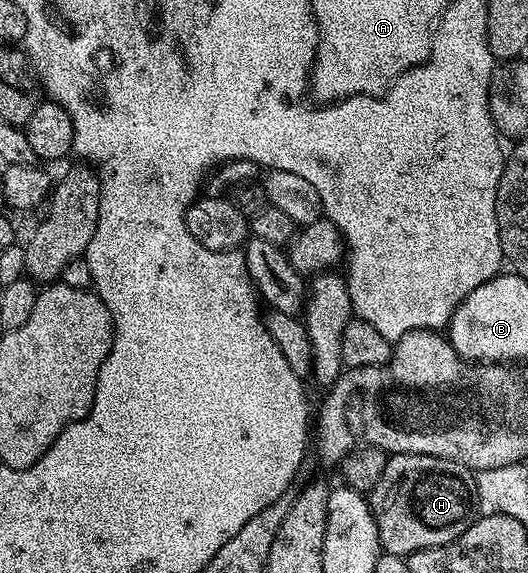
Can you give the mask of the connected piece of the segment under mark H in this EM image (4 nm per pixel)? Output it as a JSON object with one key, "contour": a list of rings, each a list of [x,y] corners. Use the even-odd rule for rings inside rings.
{"contour":[[[392,454],[381,480],[369,492],[379,545],[386,553],[409,556],[430,546],[444,546],[470,528],[477,514],[476,475],[467,466],[428,454]]]}

